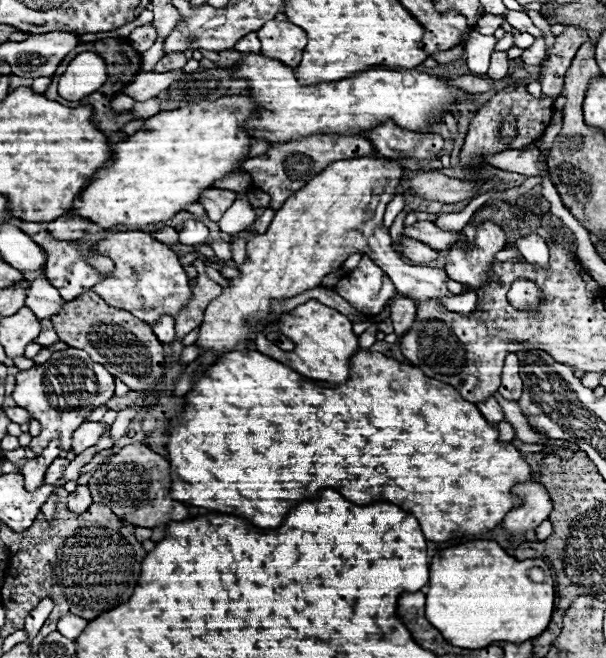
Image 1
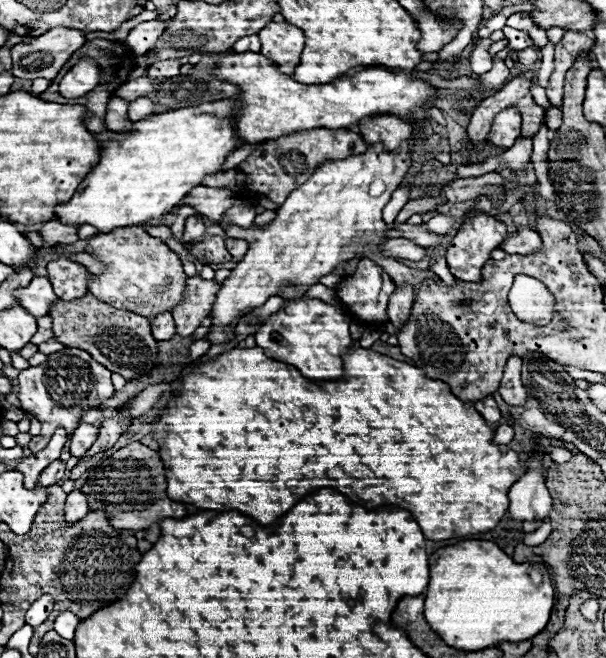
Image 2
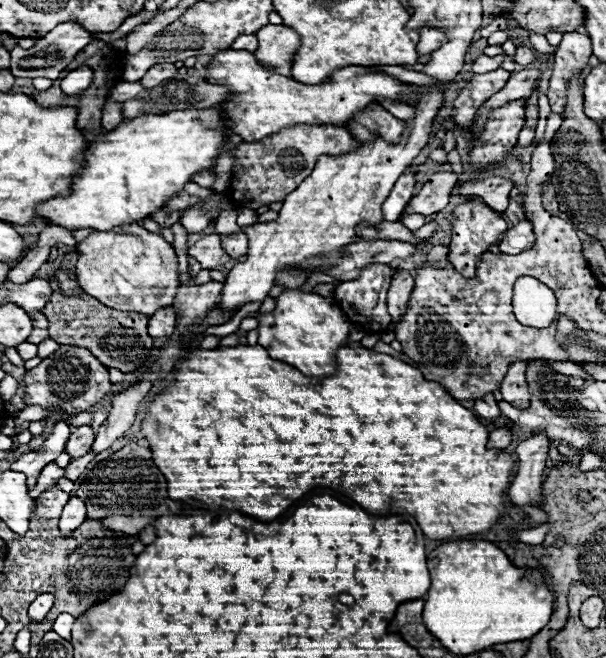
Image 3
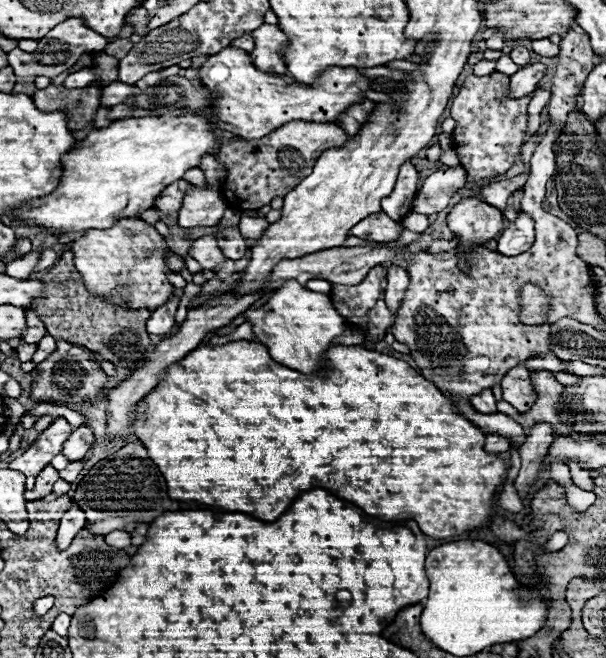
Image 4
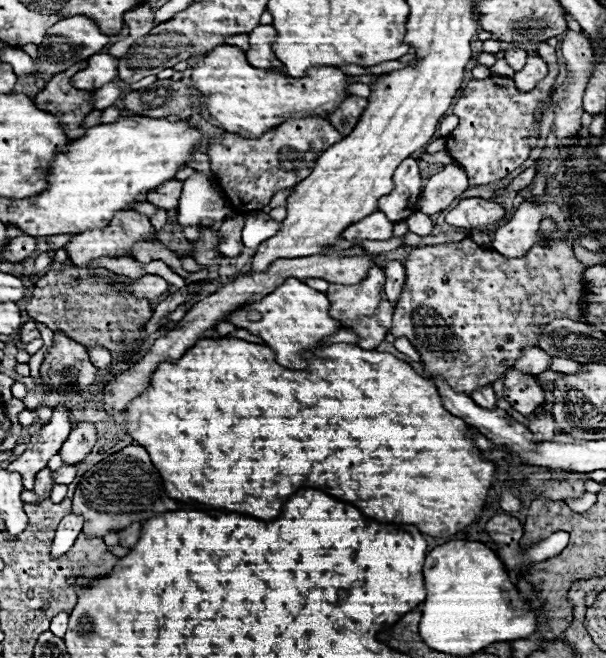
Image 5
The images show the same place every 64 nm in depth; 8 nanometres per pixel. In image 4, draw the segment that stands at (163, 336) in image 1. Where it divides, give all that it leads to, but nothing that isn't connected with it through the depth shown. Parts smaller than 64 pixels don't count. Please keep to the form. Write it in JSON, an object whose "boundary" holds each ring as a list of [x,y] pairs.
{"boundary":[[[176,296],[172,300],[168,300],[168,304],[156,308],[150,316],[150,320],[146,322],[146,330],[150,334],[166,334],[174,328],[174,314],[178,308],[178,300]]]}

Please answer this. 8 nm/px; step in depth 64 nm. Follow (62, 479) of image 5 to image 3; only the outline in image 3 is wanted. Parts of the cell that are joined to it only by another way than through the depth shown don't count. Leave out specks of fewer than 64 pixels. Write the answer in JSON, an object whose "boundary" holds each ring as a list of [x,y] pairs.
{"boundary":[[[90,452],[86,458],[78,458],[78,460],[72,460],[68,466],[66,466],[66,470],[64,470],[64,476],[68,478],[68,480],[78,480],[80,478],[80,474],[82,474],[82,470],[90,464],[94,460],[94,454]]]}

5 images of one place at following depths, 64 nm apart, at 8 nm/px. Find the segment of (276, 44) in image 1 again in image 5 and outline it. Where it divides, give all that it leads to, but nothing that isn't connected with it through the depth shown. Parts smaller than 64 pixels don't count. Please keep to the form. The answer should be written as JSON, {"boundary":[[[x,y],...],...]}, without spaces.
{"boundary":[[[266,24],[266,26],[256,26],[256,32],[250,34],[250,48],[246,50],[246,56],[248,56],[248,62],[256,68],[264,68],[264,70],[270,70],[276,68],[276,70],[284,70],[282,62],[276,58],[276,54],[272,52],[272,42],[276,40],[276,30],[272,24]]]}

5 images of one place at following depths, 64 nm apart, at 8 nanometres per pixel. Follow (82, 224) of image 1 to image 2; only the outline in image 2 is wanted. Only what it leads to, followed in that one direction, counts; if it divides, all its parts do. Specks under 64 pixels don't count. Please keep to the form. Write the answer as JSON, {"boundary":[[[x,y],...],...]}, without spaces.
{"boundary":[[[50,220],[40,230],[44,238],[42,252],[38,250],[38,258],[46,254],[54,244],[74,244],[78,240],[78,226],[72,224],[60,224],[60,220]]]}

